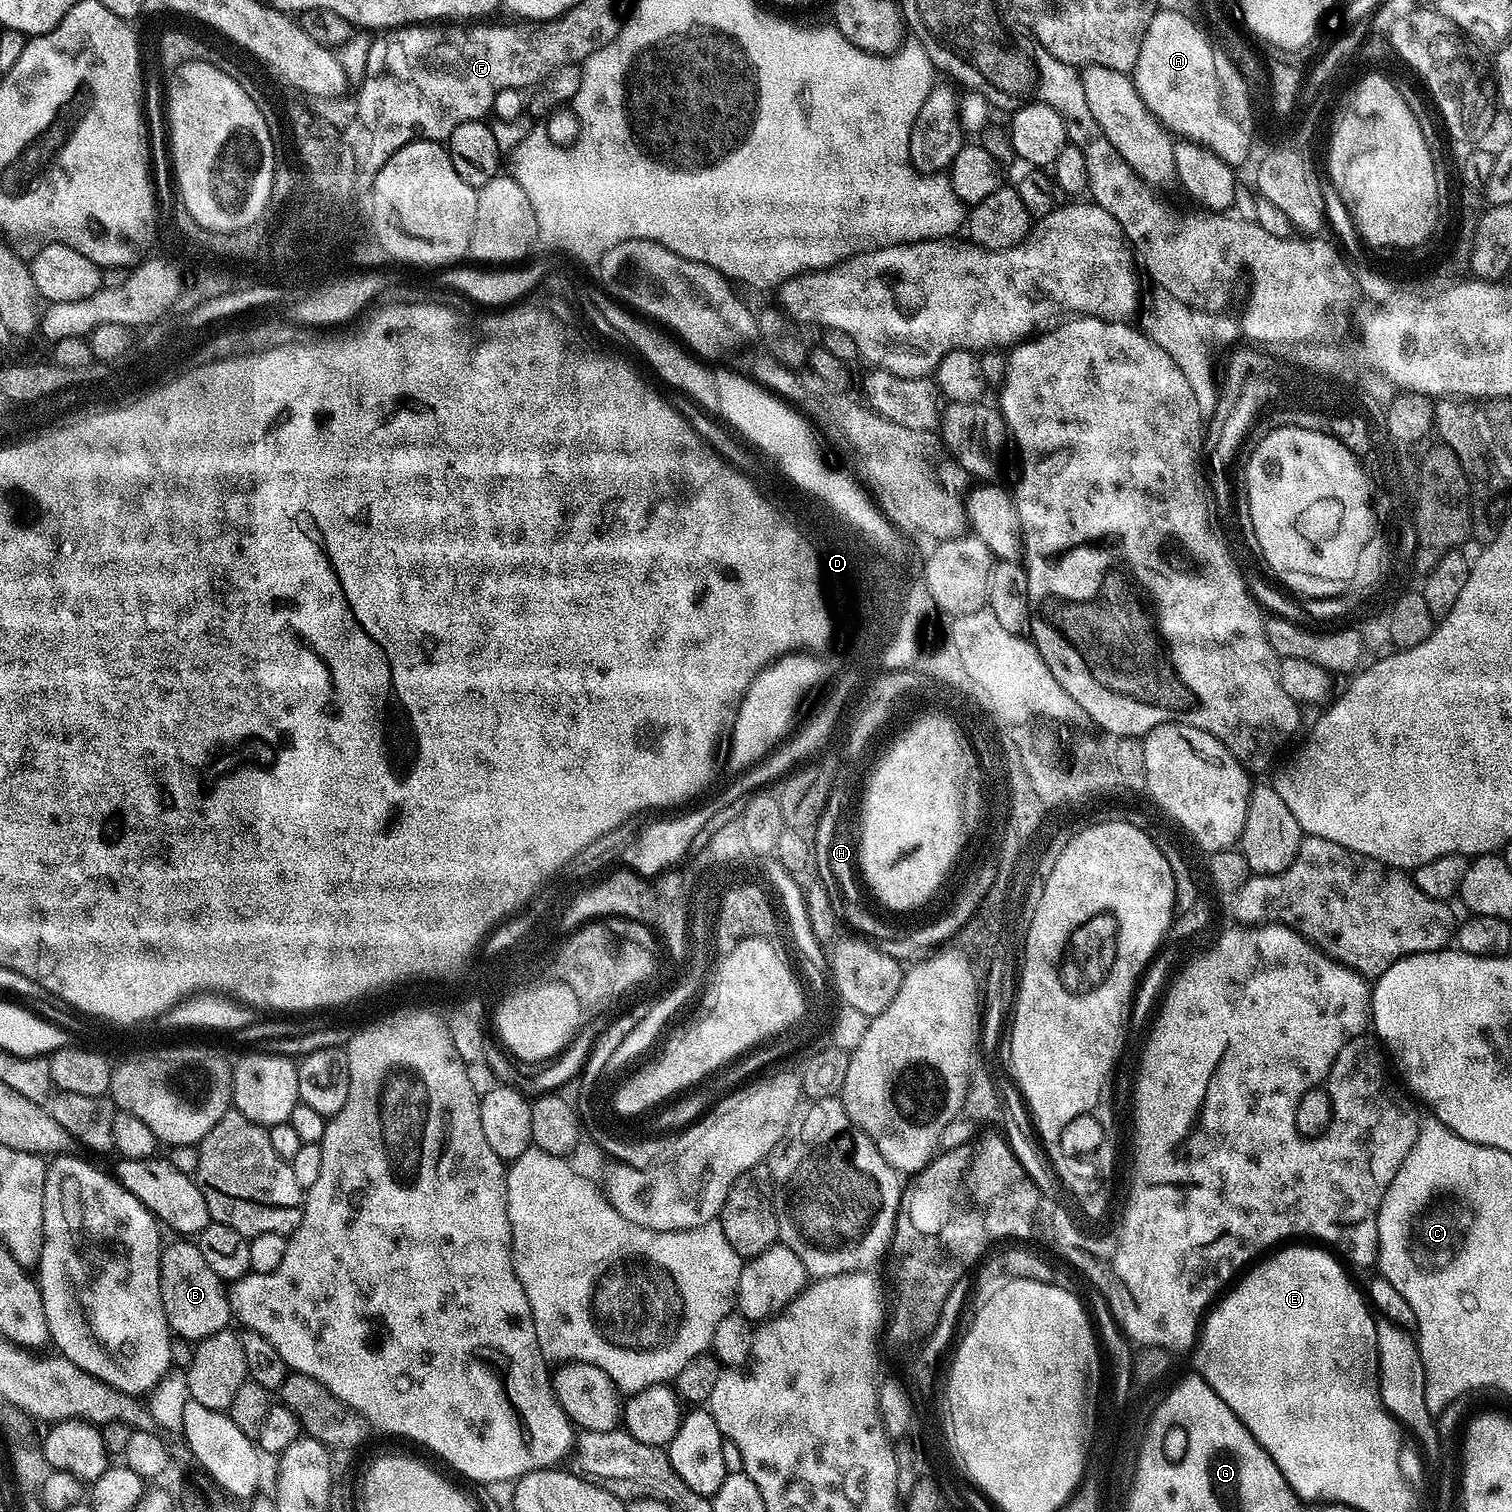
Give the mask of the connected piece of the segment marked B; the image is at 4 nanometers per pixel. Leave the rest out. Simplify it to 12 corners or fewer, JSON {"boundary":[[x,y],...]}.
{"boundary":[[191,1239],[161,1247],[168,1327],[202,1341],[233,1319],[225,1281]]}

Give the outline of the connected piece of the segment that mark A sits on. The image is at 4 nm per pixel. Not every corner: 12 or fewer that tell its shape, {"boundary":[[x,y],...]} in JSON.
{"boundary":[[1157,11],[1134,83],[1173,137],[1225,155],[1213,41]]}

